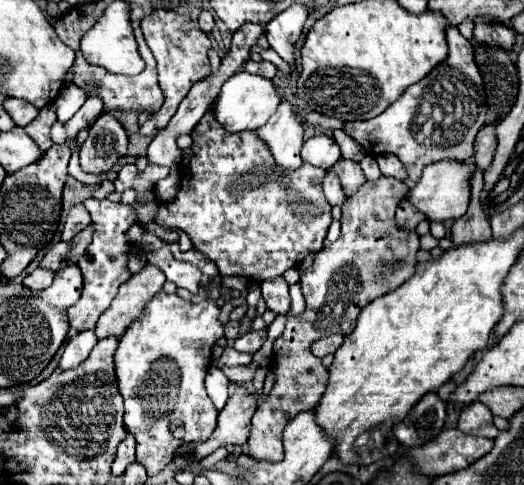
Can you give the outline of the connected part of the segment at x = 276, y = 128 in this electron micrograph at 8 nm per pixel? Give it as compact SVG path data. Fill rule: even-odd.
M280 103L278 111L266 121L264 127L256 129L256 135L266 141L266 147L270 147L270 153L274 155L274 161L284 169L298 169L302 165L300 149L302 149L302 135L304 135L304 121L292 113L290 103Z

